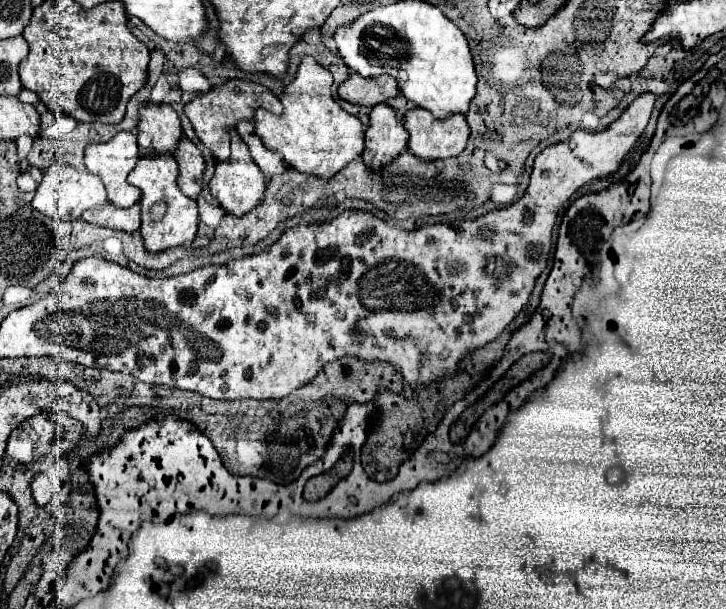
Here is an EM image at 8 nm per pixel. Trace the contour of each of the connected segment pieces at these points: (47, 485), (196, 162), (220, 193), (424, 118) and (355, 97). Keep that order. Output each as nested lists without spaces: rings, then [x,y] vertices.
[[[45,473],[35,477],[35,481],[31,483],[31,489],[33,489],[33,497],[37,505],[47,505],[53,497],[53,485]]]
[[[183,137],[175,149],[175,161],[179,165],[179,187],[187,197],[199,199],[203,189],[203,171],[205,171],[205,161],[201,151],[189,139]]]
[[[231,131],[231,159],[227,163],[217,163],[209,189],[211,189],[211,195],[219,201],[219,205],[235,217],[249,213],[251,209],[255,209],[265,199],[267,179],[261,173],[261,169],[255,165],[247,145],[241,141],[237,131]]]
[[[417,107],[405,113],[403,125],[409,131],[407,149],[423,161],[457,157],[471,135],[465,115],[461,113],[451,115],[445,121],[435,121],[431,113]]]
[[[353,73],[347,81],[339,85],[339,97],[343,101],[349,101],[353,105],[363,105],[363,107],[375,107],[379,103],[387,103],[397,95],[401,95],[397,81],[387,75],[377,79],[365,79]]]

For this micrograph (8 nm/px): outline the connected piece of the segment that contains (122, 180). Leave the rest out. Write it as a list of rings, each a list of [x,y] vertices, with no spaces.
[[[121,131],[117,133],[113,139],[105,141],[105,143],[97,143],[97,145],[89,145],[85,149],[85,165],[87,171],[93,175],[99,175],[105,183],[105,189],[109,193],[109,201],[121,209],[127,209],[135,203],[139,203],[139,189],[135,189],[133,185],[127,183],[127,175],[131,173],[131,169],[137,165],[139,159],[139,149],[137,149],[137,131]]]

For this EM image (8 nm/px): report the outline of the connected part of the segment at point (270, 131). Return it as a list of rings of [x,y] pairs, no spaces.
[[[305,57],[299,65],[297,77],[285,87],[281,95],[281,103],[285,107],[283,115],[273,115],[265,109],[257,109],[255,115],[255,131],[267,149],[279,153],[279,157],[289,167],[325,181],[357,159],[365,141],[365,129],[361,121],[355,115],[345,113],[335,103],[331,85],[331,71],[321,67],[313,57]]]

